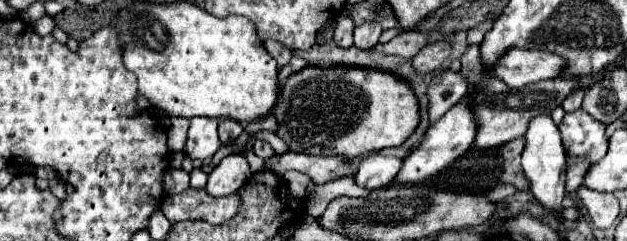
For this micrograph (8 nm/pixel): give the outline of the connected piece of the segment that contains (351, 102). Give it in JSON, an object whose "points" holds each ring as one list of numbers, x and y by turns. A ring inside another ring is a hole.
{"points":[[307,65,299,73,293,73,281,85,281,93,277,105,273,107,273,115,277,119,275,135,289,145,289,151,305,155,335,155,343,159,353,159,353,157,363,157,377,149,401,145,415,131,419,123,419,103,411,87,403,79,391,73,377,69,343,67,343,65,333,65,333,67]]}

